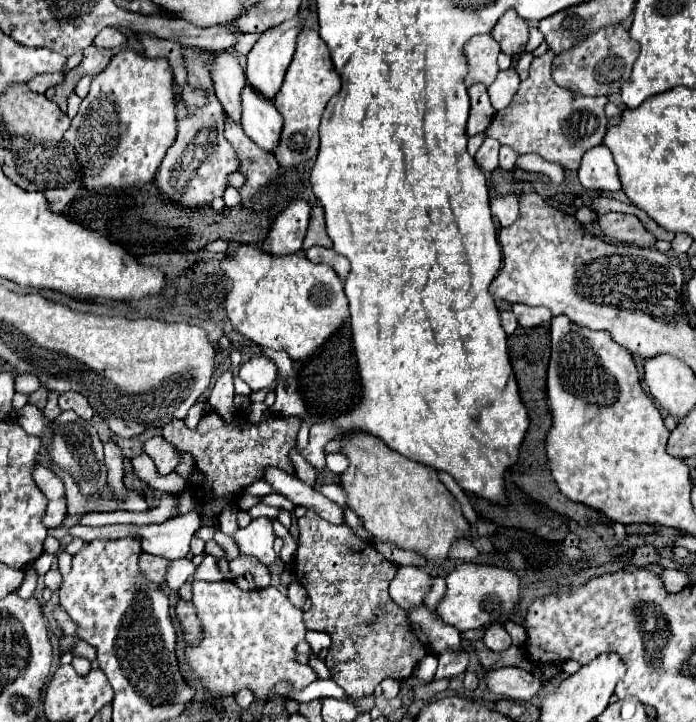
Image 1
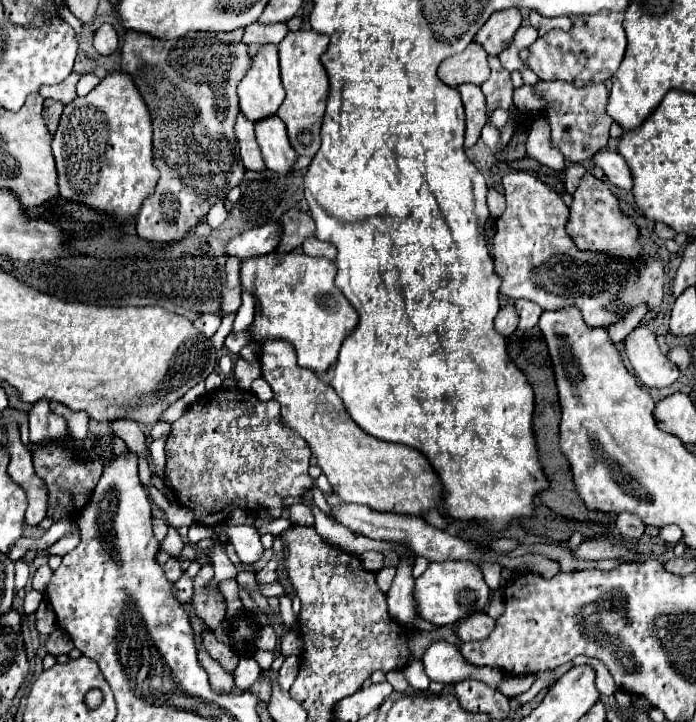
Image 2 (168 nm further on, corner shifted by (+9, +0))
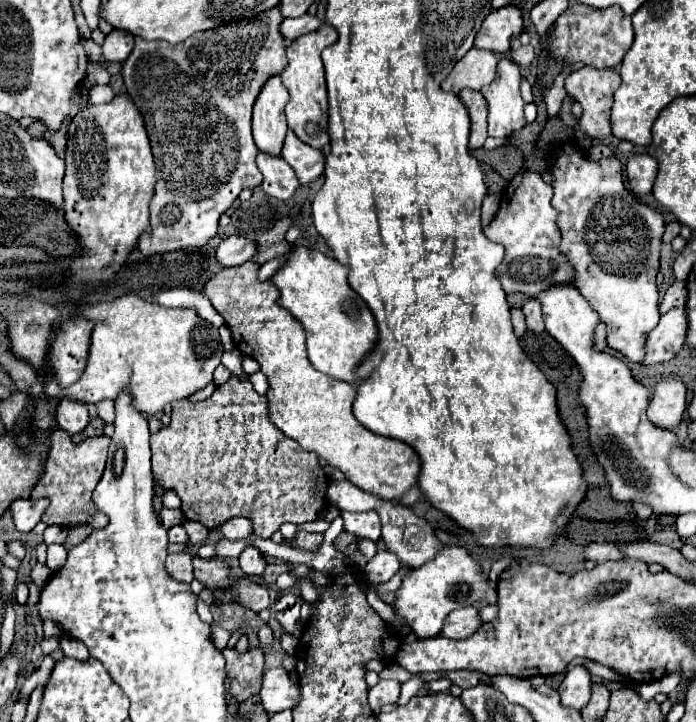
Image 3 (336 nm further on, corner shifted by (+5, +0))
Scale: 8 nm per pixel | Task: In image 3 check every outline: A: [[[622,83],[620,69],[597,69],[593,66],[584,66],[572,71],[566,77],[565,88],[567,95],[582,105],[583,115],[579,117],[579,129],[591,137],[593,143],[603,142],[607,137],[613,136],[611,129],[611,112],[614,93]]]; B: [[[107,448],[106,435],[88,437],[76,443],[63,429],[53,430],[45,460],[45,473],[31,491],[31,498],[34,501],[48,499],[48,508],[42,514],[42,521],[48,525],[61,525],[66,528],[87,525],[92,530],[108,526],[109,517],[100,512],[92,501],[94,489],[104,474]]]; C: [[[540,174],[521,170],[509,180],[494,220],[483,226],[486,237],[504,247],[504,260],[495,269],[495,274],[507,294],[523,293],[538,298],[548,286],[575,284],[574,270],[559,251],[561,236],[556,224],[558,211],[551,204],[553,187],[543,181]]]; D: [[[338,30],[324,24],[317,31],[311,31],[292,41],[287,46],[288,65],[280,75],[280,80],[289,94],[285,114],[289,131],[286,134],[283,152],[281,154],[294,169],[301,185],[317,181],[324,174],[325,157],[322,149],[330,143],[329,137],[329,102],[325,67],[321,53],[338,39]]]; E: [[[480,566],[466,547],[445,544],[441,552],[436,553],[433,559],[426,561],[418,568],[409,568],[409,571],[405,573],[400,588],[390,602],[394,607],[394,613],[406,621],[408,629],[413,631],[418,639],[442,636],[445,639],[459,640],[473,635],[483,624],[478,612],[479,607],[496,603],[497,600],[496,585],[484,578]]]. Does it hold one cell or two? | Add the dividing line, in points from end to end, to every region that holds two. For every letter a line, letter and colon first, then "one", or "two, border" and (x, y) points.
A: one
B: one
C: one
D: two, border (289, 130), (306, 144), (321, 150)
E: two, border (478, 607), (476, 605), (468, 605), (453, 610), (443, 620), (439, 635)

